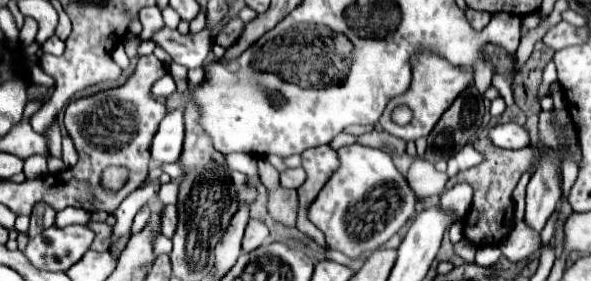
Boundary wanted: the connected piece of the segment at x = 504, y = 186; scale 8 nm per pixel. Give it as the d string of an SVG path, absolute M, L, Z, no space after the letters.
M479 138L473 148L477 152L483 154L483 162L459 172L455 178L451 178L445 186L443 192L447 192L449 188L453 188L459 182L467 182L473 188L473 202L471 202L471 210L469 214L463 218L463 232L465 238L469 242L473 242L475 246L489 246L489 244L501 244L511 228L513 228L513 190L519 182L519 178L529 172L529 168L533 166L533 158L531 158L531 150L529 148L521 148L521 150L505 150L495 146L489 138Z

